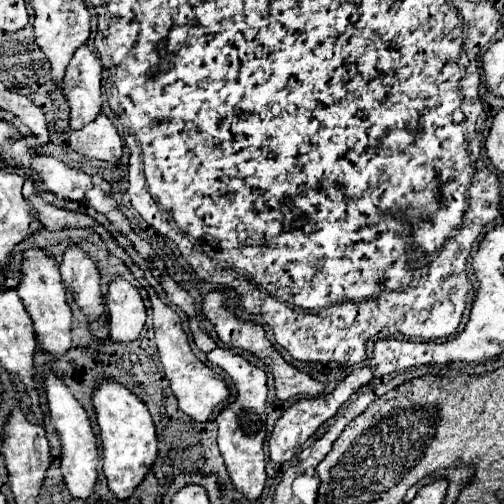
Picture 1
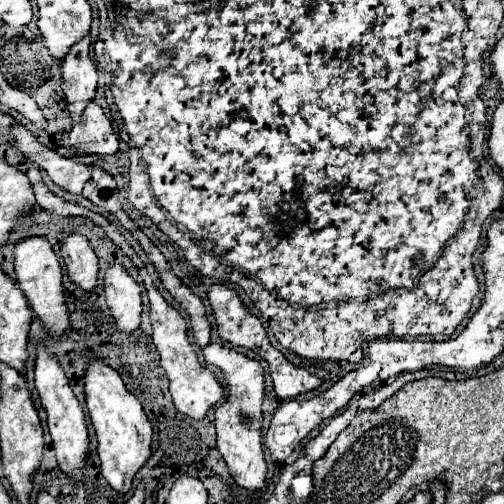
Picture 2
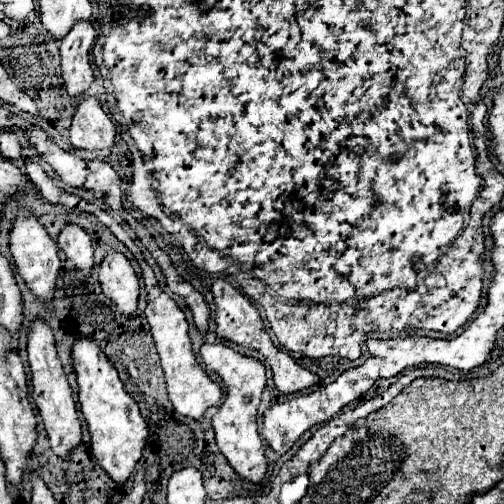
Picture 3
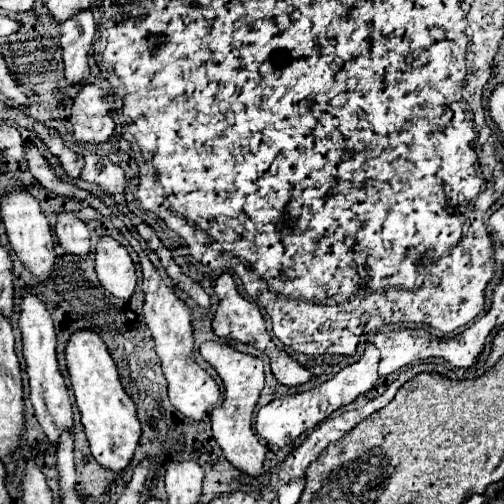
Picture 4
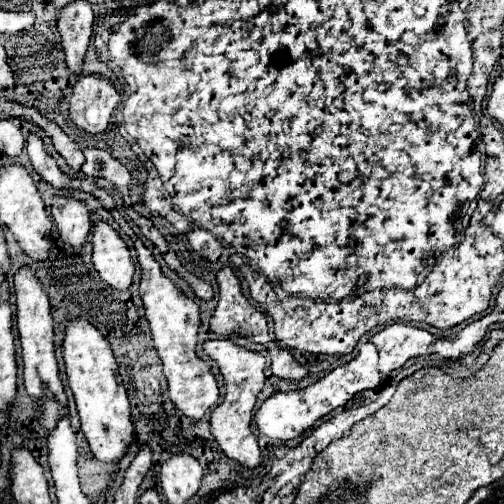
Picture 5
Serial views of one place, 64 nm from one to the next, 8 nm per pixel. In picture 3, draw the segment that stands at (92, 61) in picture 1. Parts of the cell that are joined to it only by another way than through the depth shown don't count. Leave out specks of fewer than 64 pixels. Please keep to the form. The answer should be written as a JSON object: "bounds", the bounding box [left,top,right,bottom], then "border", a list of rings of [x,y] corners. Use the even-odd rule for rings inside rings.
{"bounds":[60,20,96,98],"border":[[[80,20],[70,28],[64,40],[60,40],[62,42],[60,44],[62,78],[72,98],[78,94],[84,94],[94,80],[94,74],[90,68],[90,56],[88,56],[94,44],[94,38],[96,38],[96,30],[92,22]]]}

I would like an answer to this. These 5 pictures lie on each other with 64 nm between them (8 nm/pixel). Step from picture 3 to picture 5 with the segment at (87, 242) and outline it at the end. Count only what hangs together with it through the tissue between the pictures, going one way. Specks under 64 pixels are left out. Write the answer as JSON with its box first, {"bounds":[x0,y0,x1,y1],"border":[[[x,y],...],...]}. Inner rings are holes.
{"bounds":[52,196,90,248],"border":[[[56,196],[52,200],[52,216],[58,226],[60,236],[74,248],[80,248],[86,242],[90,232],[90,214],[84,200],[74,200],[68,196]]]}

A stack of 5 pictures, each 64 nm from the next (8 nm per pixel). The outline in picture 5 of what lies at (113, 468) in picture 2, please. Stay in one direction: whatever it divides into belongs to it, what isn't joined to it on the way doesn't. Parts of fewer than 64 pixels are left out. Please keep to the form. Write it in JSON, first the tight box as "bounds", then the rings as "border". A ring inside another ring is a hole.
{"bounds":[62,316,132,462],"border":[[[72,316],[66,322],[62,356],[66,364],[66,376],[70,390],[74,392],[82,432],[90,444],[92,454],[102,462],[118,462],[132,442],[132,422],[130,422],[130,402],[126,388],[122,384],[118,364],[114,360],[108,340],[82,316]]]}

